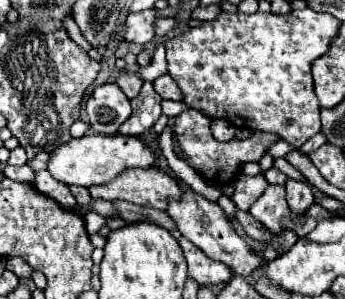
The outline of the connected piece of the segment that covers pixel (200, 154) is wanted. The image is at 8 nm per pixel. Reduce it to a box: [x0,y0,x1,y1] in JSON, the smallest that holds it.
[174,110,280,186]

